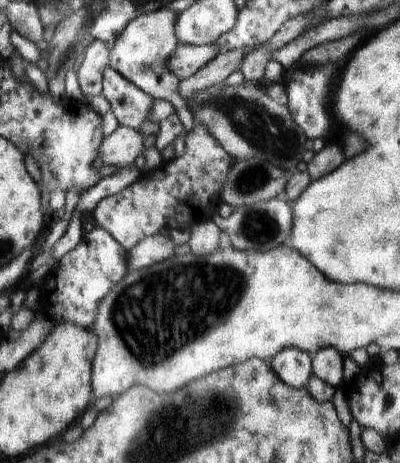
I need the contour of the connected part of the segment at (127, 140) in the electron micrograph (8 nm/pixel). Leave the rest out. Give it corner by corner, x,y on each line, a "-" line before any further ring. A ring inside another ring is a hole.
118,126
111,135
104,137
99,147
103,165
119,167
120,170
134,166
134,161
145,150
141,132

